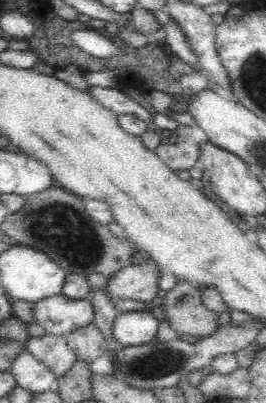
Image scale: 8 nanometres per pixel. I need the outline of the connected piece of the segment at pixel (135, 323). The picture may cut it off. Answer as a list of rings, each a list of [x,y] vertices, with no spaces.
[[[127,311],[113,322],[113,337],[125,346],[142,345],[156,340],[158,319],[146,311]]]

